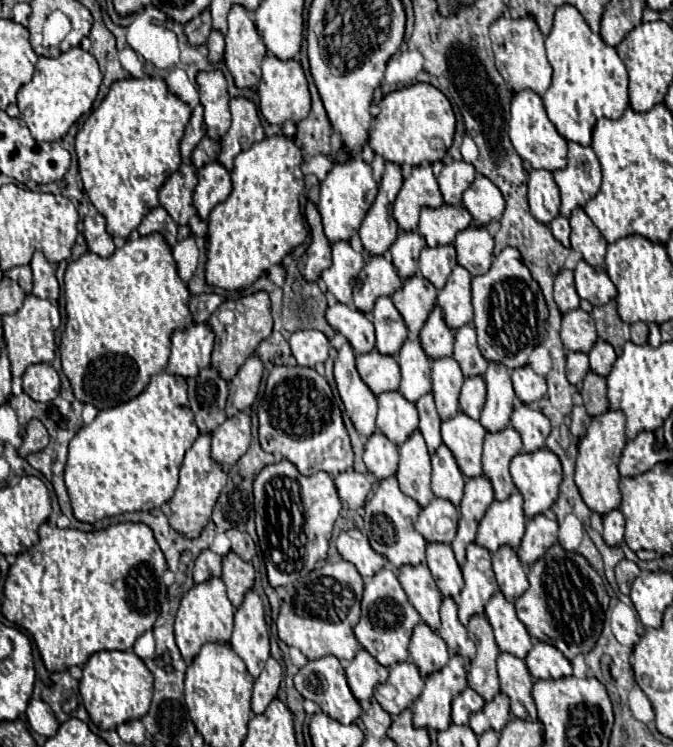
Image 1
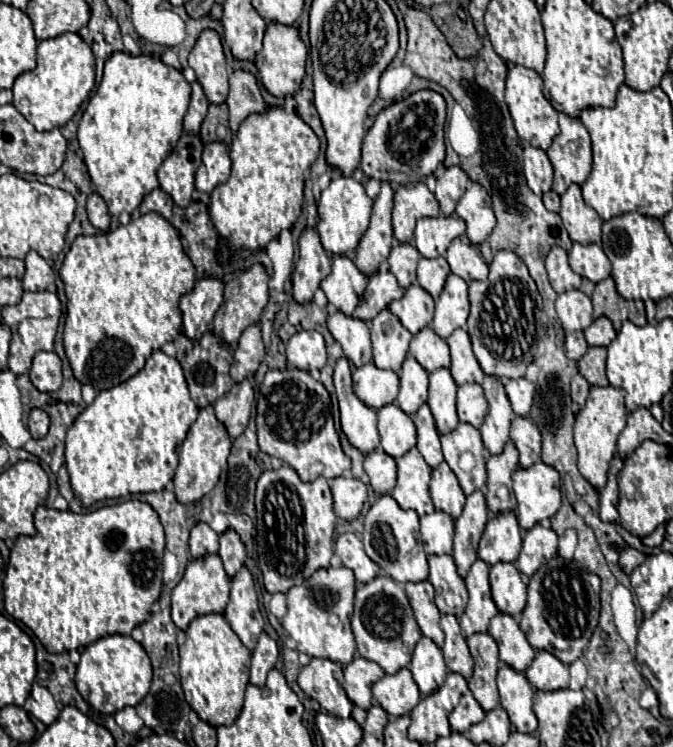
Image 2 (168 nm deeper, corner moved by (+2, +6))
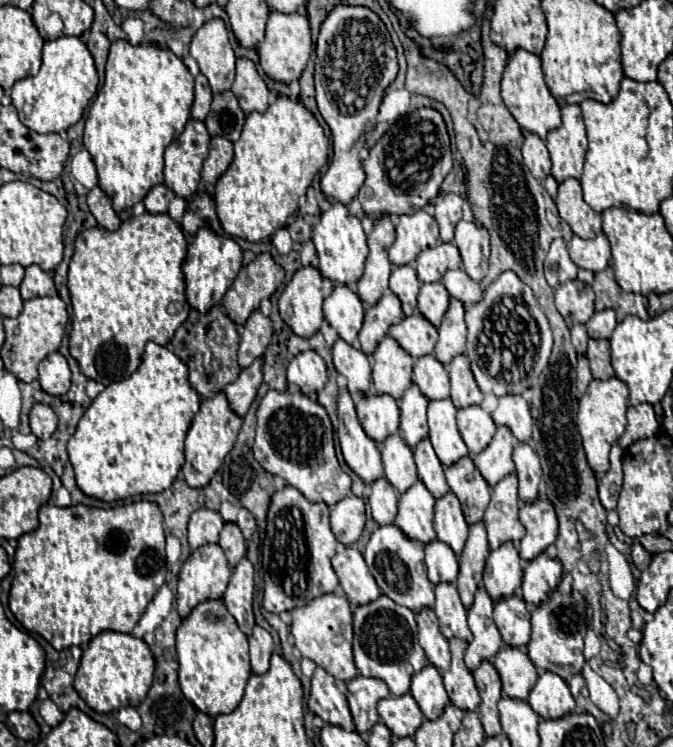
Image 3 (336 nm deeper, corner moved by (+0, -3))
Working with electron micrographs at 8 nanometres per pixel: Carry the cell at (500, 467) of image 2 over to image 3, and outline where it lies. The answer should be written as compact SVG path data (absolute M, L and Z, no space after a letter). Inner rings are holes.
M515 474L505 476L497 486L493 486L483 524L489 536L491 550L495 550L495 546L503 546L503 542L515 542L515 546L519 546L525 528L519 522L519 496Z

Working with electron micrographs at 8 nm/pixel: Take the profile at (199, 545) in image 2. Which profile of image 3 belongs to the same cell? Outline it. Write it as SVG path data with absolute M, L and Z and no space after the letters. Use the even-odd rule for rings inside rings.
M199 508L195 514L189 518L189 546L191 550L203 546L203 544L213 544L219 540L219 530L223 528L223 518L215 510Z

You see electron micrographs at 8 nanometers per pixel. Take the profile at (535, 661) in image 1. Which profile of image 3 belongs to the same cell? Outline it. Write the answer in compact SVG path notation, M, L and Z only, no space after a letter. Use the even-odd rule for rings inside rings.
M543 672L539 676L527 702L541 718L563 718L563 714L577 710L567 682L553 672Z

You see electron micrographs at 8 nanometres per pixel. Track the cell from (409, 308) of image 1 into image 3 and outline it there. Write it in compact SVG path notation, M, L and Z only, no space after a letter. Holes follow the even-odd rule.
M421 314L403 318L399 324L391 326L389 336L399 342L399 346L411 354L411 358L421 358L423 354L433 354L437 342L437 330Z

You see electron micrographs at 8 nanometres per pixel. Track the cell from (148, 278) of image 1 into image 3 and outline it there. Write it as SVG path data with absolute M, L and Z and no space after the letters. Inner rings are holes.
M169 214L133 216L117 230L109 232L101 226L87 228L75 238L75 254L69 264L69 292L73 304L73 322L69 334L71 356L79 362L83 374L105 386L131 376L139 362L143 348L149 340L165 346L175 330L187 320L189 302L185 296L185 278L181 264L187 254L187 240L183 230Z

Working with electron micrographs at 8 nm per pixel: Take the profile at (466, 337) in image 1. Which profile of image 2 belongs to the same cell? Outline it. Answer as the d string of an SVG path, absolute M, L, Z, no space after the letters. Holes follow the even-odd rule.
M465 329L453 331L453 335L447 337L447 345L451 349L451 375L455 383L481 383L485 373L481 373L481 365L473 355L469 333Z

